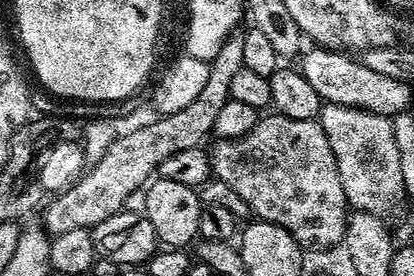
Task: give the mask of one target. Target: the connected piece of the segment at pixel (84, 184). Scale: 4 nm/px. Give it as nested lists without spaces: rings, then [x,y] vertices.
[[[233,33],[227,39],[225,45],[218,50],[217,57],[210,60],[209,80],[188,109],[155,117],[152,123],[116,138],[107,152],[92,166],[95,168],[91,167],[87,174],[48,209],[46,230],[56,237],[73,230],[91,231],[99,228],[106,219],[126,208],[129,196],[140,190],[158,172],[159,166],[167,157],[173,157],[173,153],[181,153],[184,149],[200,146],[203,139],[214,132],[217,115],[230,99],[229,86],[233,76],[244,67],[243,45],[242,34]]]

